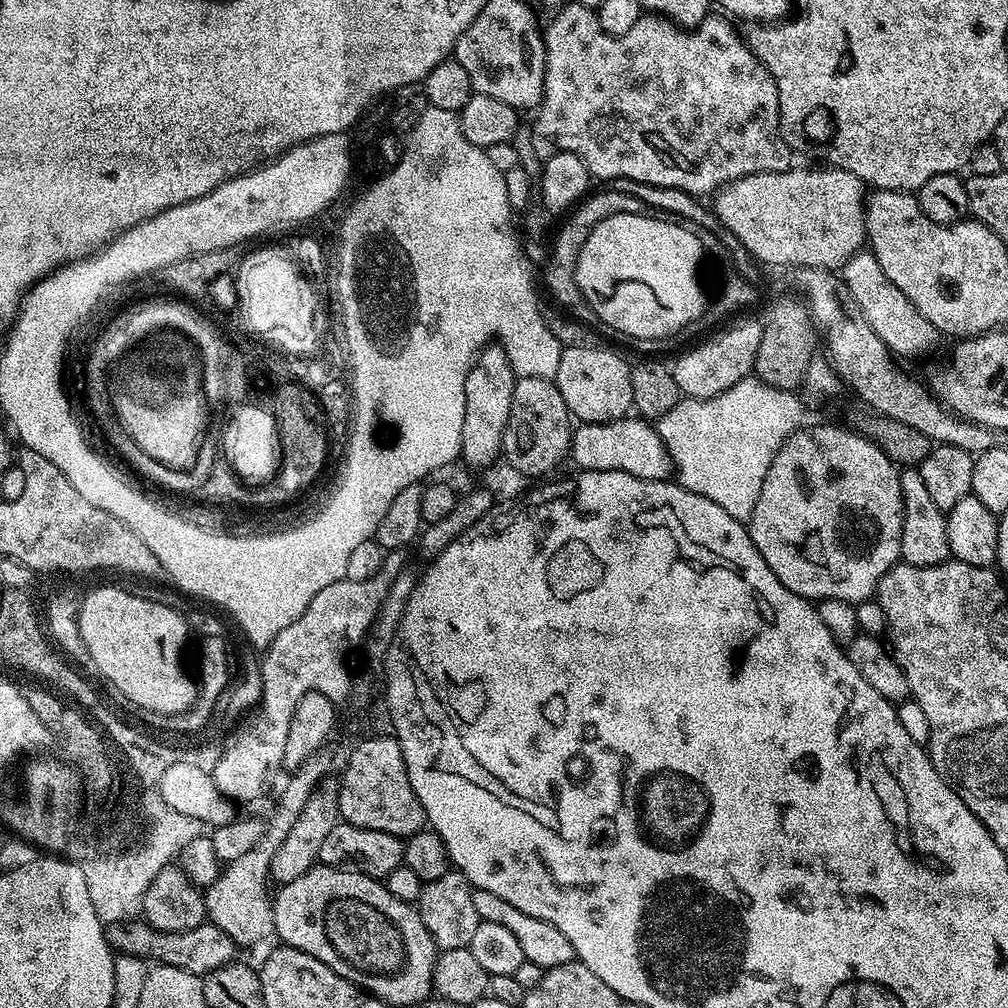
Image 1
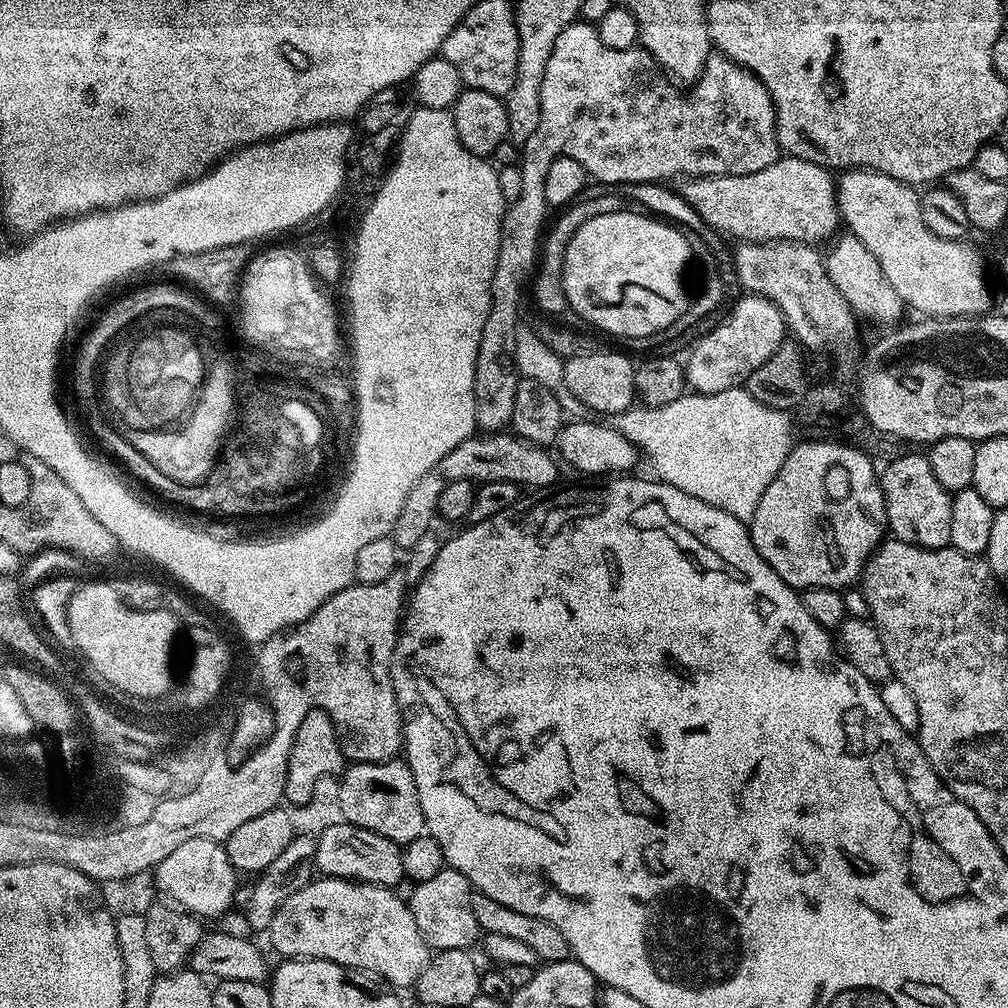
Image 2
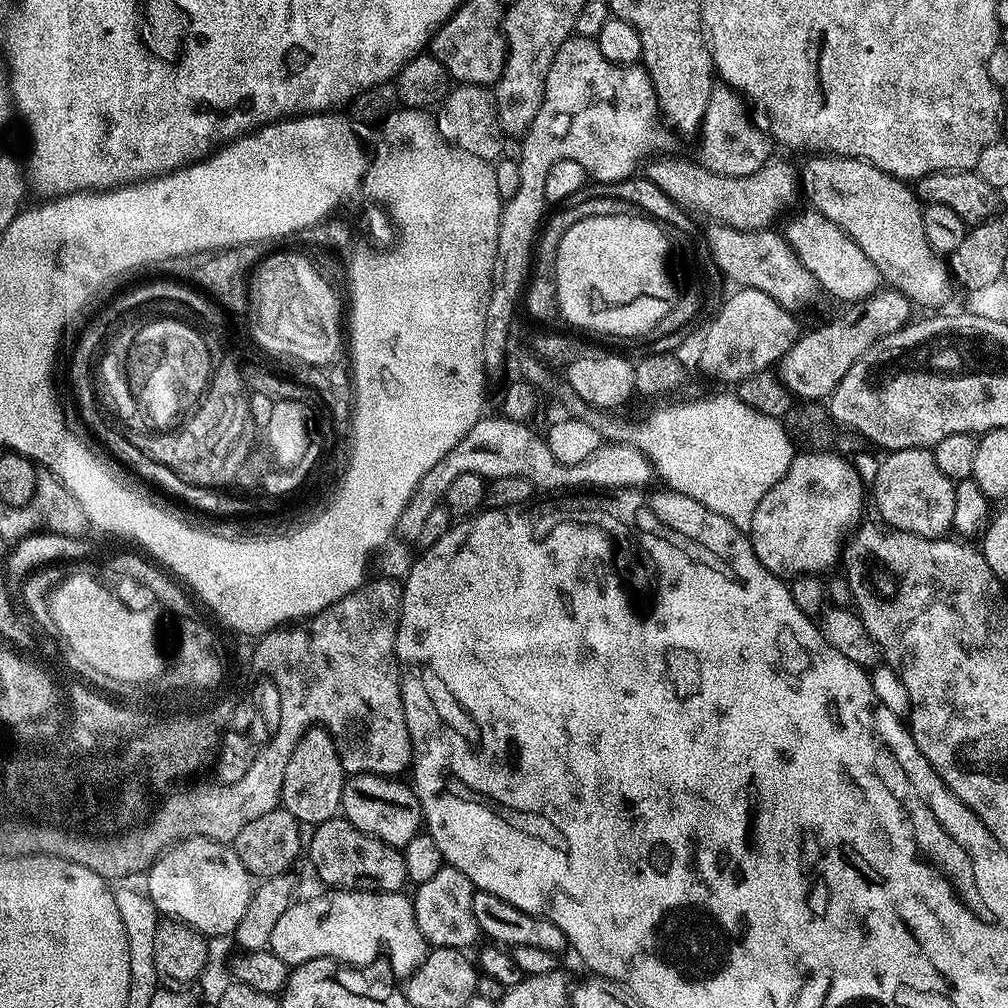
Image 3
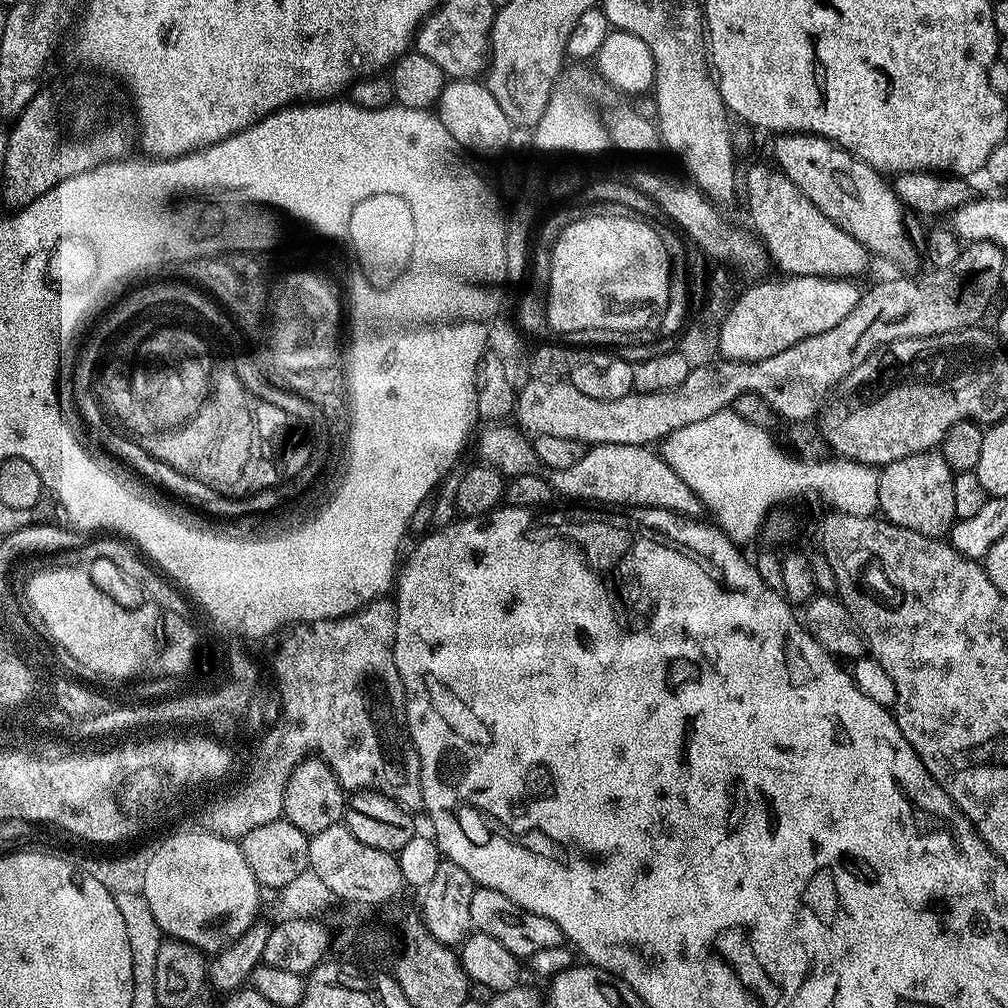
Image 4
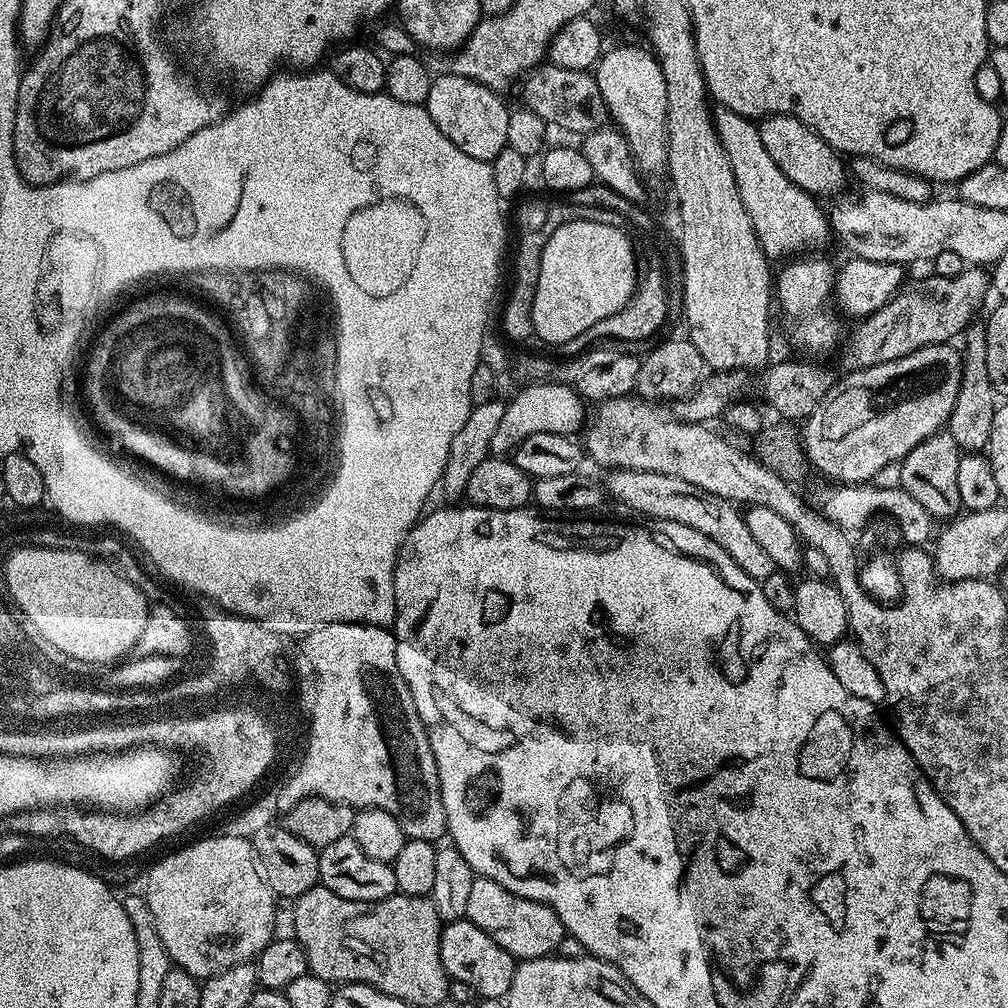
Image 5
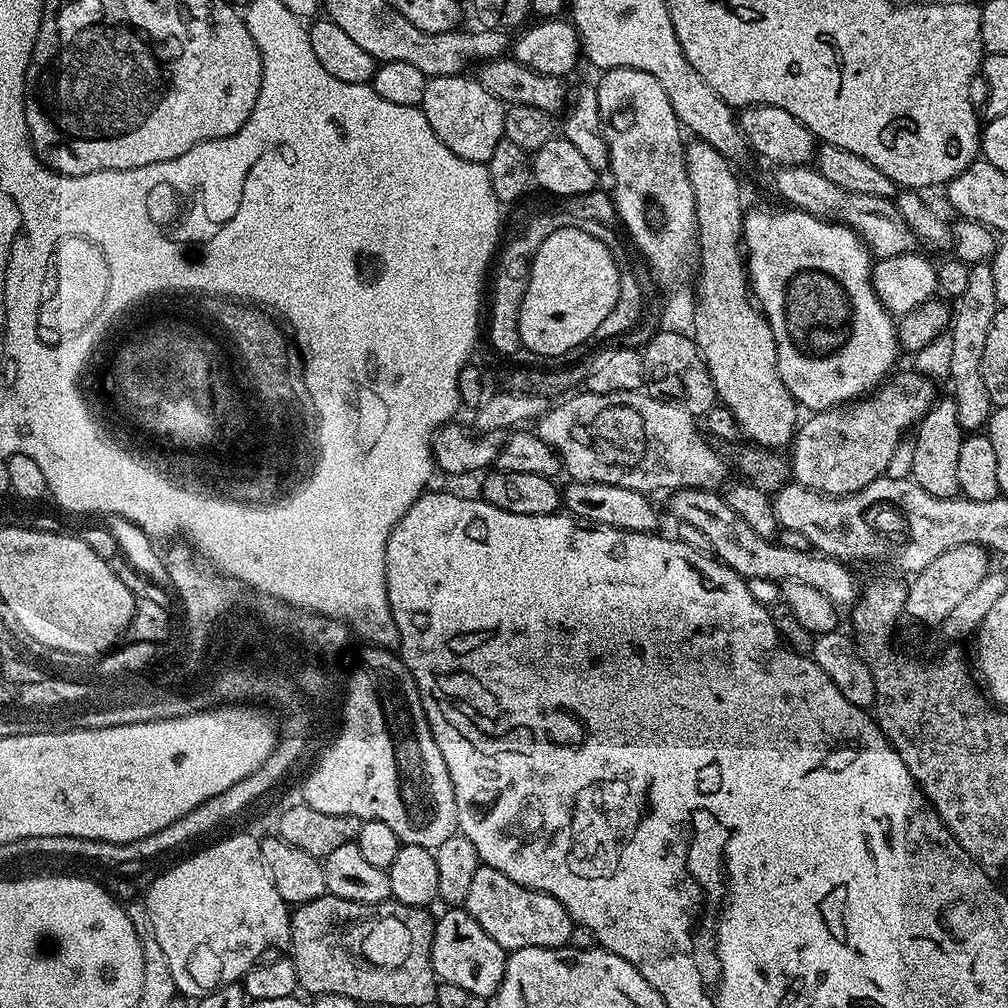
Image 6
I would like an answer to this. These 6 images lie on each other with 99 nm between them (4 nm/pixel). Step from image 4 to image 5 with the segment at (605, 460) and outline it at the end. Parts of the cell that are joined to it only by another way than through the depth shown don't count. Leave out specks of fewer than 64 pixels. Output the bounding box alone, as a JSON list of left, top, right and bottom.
[606,468,774,582]

